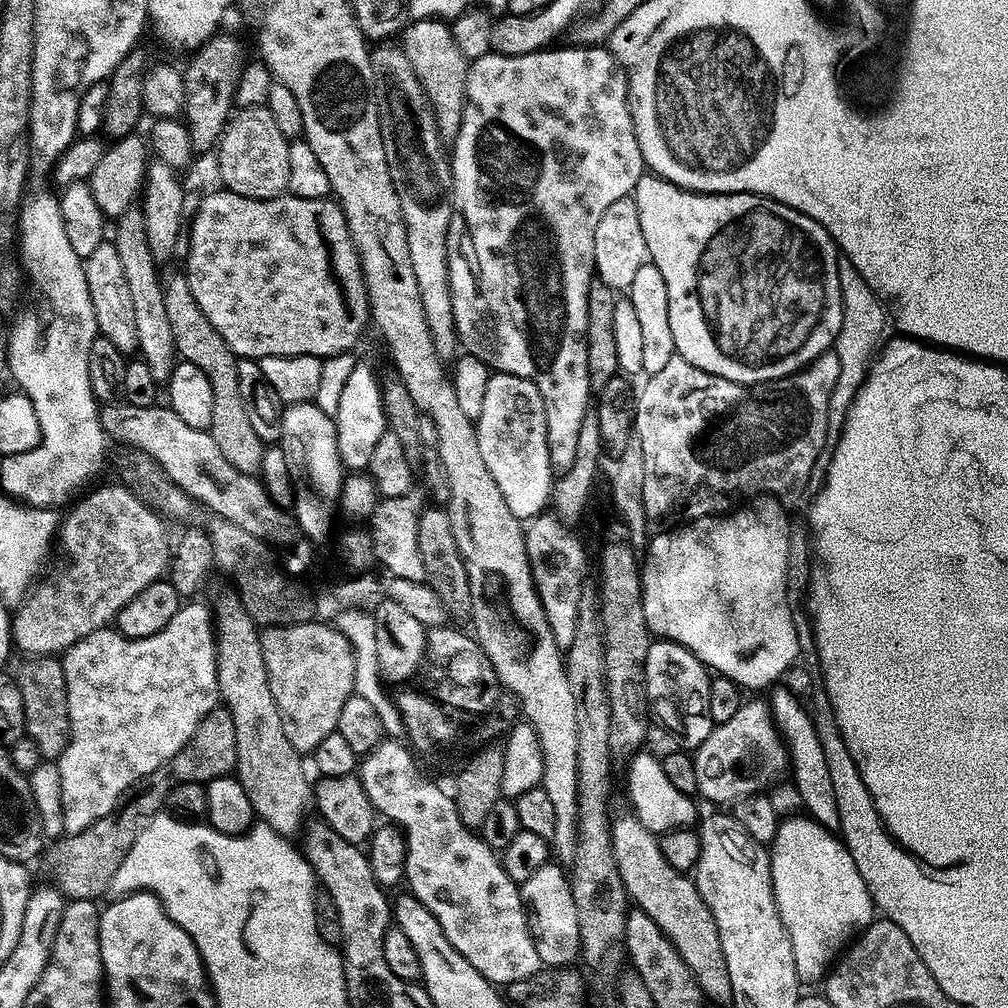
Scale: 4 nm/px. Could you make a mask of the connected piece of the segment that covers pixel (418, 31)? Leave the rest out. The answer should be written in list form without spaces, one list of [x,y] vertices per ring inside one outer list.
[[[437,19],[415,21],[405,29],[402,49],[410,58],[410,64],[414,66],[436,112],[440,137],[445,142],[456,141],[464,125],[464,111],[468,105],[470,61],[463,56],[451,27]]]

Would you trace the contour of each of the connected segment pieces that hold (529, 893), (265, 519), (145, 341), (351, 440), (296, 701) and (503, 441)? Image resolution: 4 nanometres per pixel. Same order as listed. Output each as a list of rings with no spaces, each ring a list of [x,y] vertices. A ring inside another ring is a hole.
[[[549,862],[529,882],[521,885],[520,889],[541,963],[552,970],[562,970],[575,965],[572,963],[577,963],[583,953],[581,924],[567,871]]]
[[[117,402],[101,411],[100,421],[109,441],[116,443],[117,440],[120,444],[128,444],[124,446],[129,449],[145,452],[171,475],[172,481],[193,502],[205,504],[213,512],[213,517],[236,524],[238,530],[250,534],[265,545],[279,541],[288,544],[298,536],[296,518],[272,501],[263,483],[226,462],[226,454],[222,454],[222,446],[214,442],[211,431],[203,432],[194,430],[194,426],[186,426],[186,422],[182,422],[182,418],[178,418],[170,406],[129,408]]]
[[[139,207],[131,208],[129,212],[120,216],[115,228],[114,243],[118,250],[118,258],[122,258],[122,266],[126,269],[126,282],[130,282],[130,294],[134,297],[134,314],[138,321],[140,339],[139,355],[154,373],[154,382],[164,386],[174,374],[178,357],[174,329],[166,315],[162,276],[161,273],[156,273],[158,262],[150,250],[150,238],[146,238],[146,218],[143,211]]]
[[[357,363],[354,374],[350,374],[350,382],[346,382],[346,391],[342,394],[342,402],[334,419],[341,465],[345,469],[348,467],[352,474],[367,473],[374,462],[378,442],[382,442],[385,432],[389,431],[386,410],[383,408],[382,380],[376,377],[370,365]]]
[[[316,620],[302,625],[280,626],[278,628],[269,627],[267,631],[265,631],[262,636],[262,654],[266,658],[266,670],[270,674],[270,690],[274,690],[274,700],[278,705],[278,712],[282,716],[283,730],[286,733],[286,738],[290,740],[290,744],[294,746],[296,752],[302,756],[314,754],[318,746],[322,744],[323,739],[339,731],[342,709],[346,706],[346,702],[349,701],[350,697],[355,695],[357,662],[354,647],[337,627],[320,624],[320,622]]]
[[[496,374],[489,382],[485,402],[476,430],[482,458],[486,458],[486,466],[498,482],[510,514],[531,522],[549,511],[554,485],[544,399],[534,382]]]

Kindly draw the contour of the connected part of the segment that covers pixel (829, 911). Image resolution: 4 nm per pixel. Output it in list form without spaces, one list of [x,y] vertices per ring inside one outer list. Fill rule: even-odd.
[[[796,816],[793,820],[785,819],[781,823],[778,834],[770,846],[770,853],[777,908],[793,943],[797,978],[804,986],[823,985],[830,969],[837,963],[841,953],[849,947],[850,941],[861,927],[862,881],[858,874],[858,866],[854,866],[854,858],[839,835],[831,836],[818,821],[807,820],[804,816]]]

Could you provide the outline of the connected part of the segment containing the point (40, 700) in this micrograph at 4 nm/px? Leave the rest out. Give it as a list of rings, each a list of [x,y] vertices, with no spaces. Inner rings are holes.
[[[32,658],[18,675],[18,683],[22,690],[22,702],[26,706],[26,735],[38,742],[38,750],[42,750],[45,761],[59,762],[66,754],[68,744],[72,740],[70,726],[70,702],[64,665],[56,658]]]

